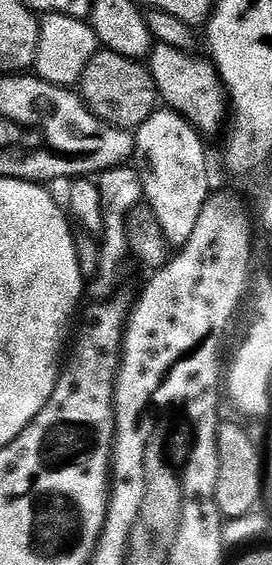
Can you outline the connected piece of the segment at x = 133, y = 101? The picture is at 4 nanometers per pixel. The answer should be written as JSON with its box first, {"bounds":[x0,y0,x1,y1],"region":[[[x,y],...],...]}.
{"bounds":[79,50,159,129],"region":[[[108,50],[98,51],[93,57],[93,61],[87,66],[85,77],[81,79],[79,92],[90,110],[114,128],[140,129],[159,108],[157,83],[153,81],[148,67]]]}

